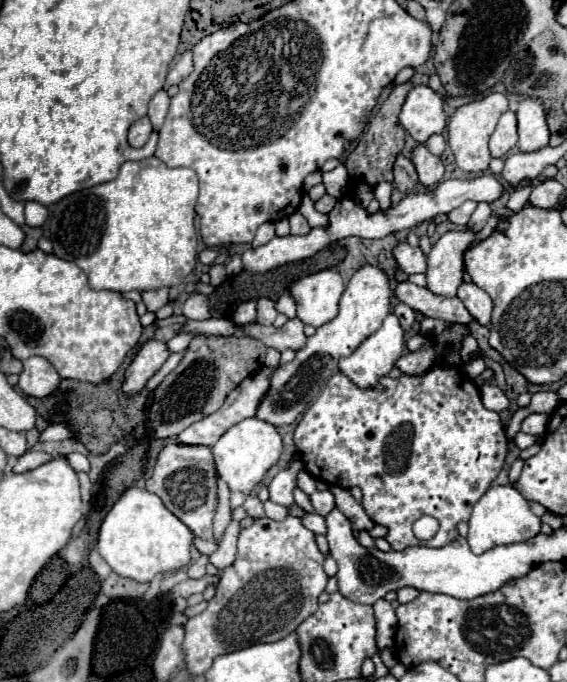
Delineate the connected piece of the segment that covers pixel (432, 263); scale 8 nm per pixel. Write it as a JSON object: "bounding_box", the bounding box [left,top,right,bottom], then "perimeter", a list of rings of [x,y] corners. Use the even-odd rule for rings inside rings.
{"bounding_box":[426,232,474,296],"perimeter":[[[446,232],[430,250],[428,270],[426,270],[426,288],[440,296],[456,296],[458,286],[462,284],[462,266],[464,252],[474,240],[474,232]]]}

